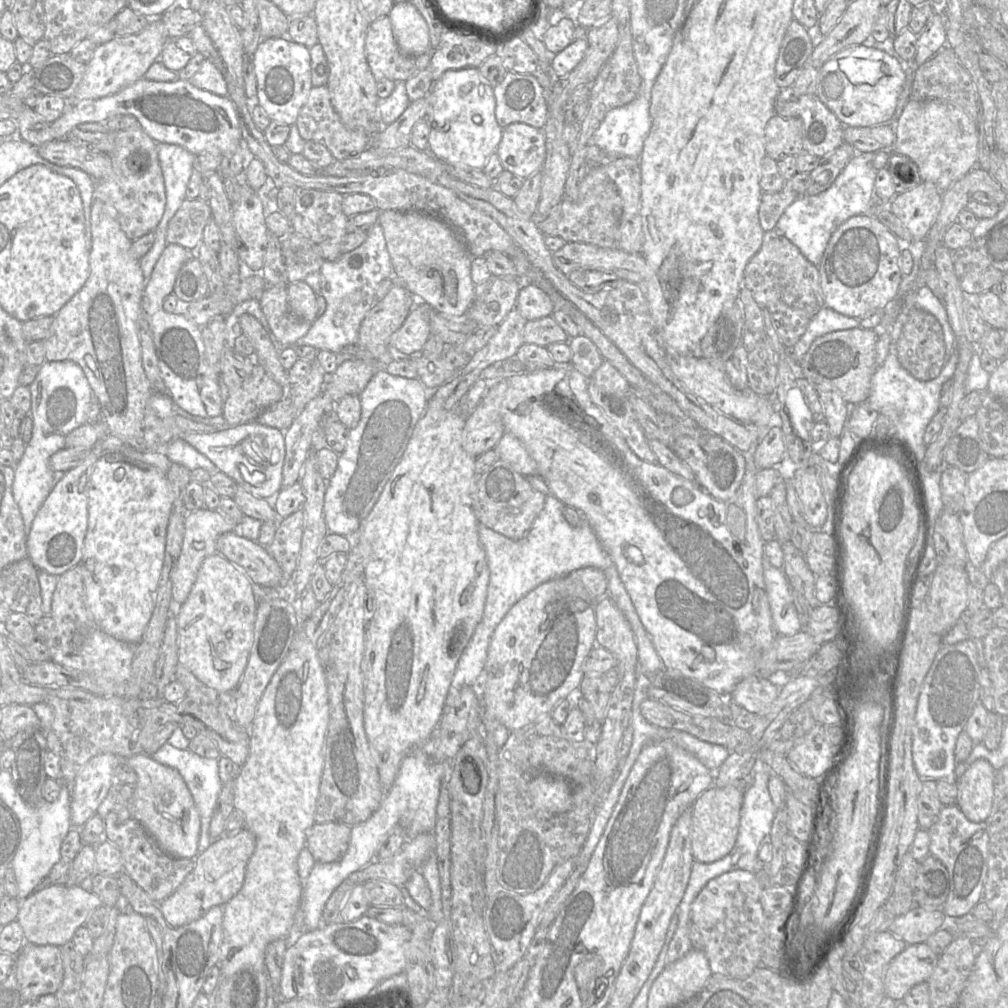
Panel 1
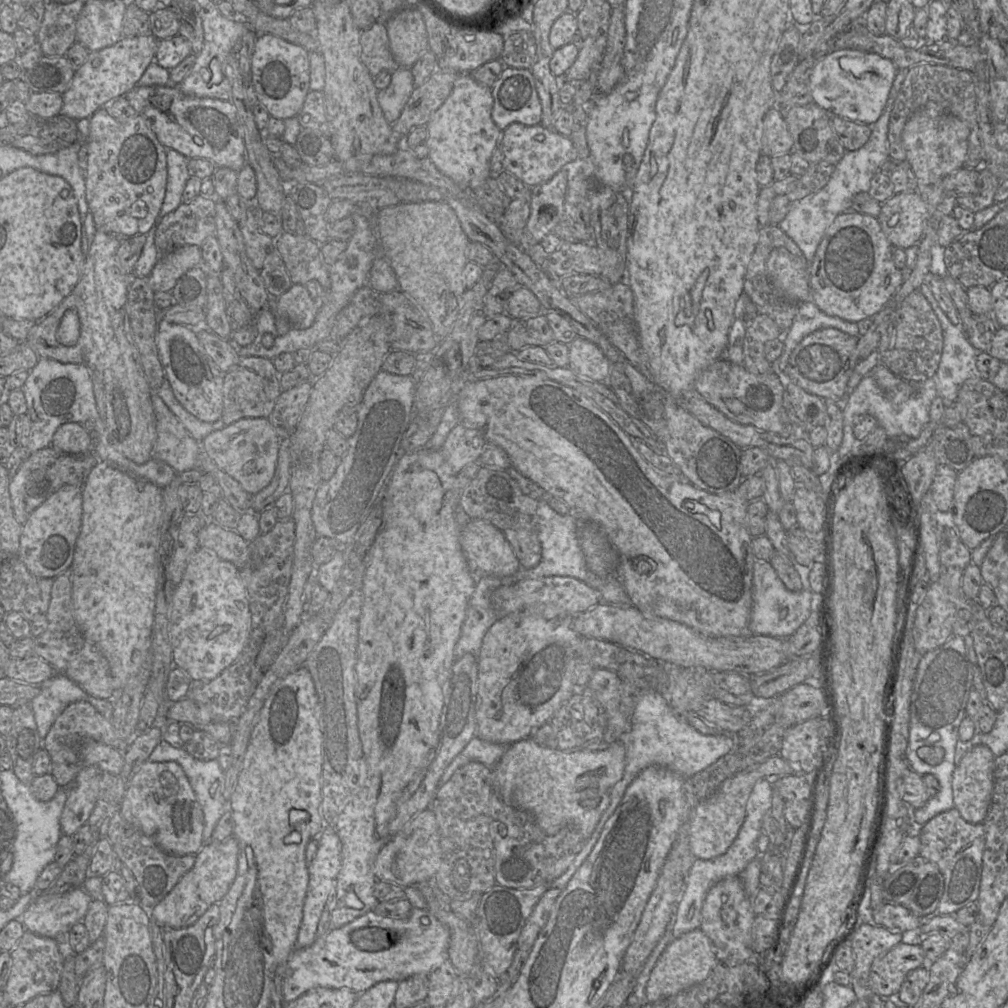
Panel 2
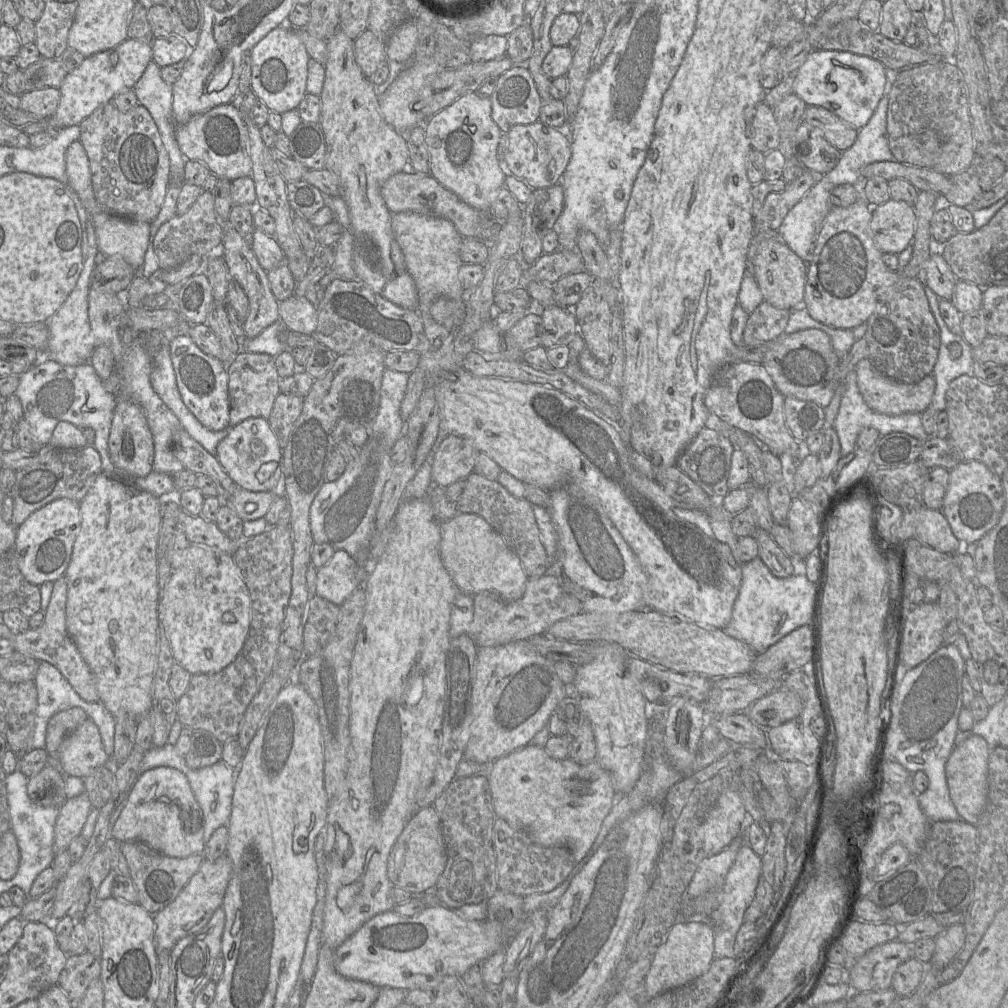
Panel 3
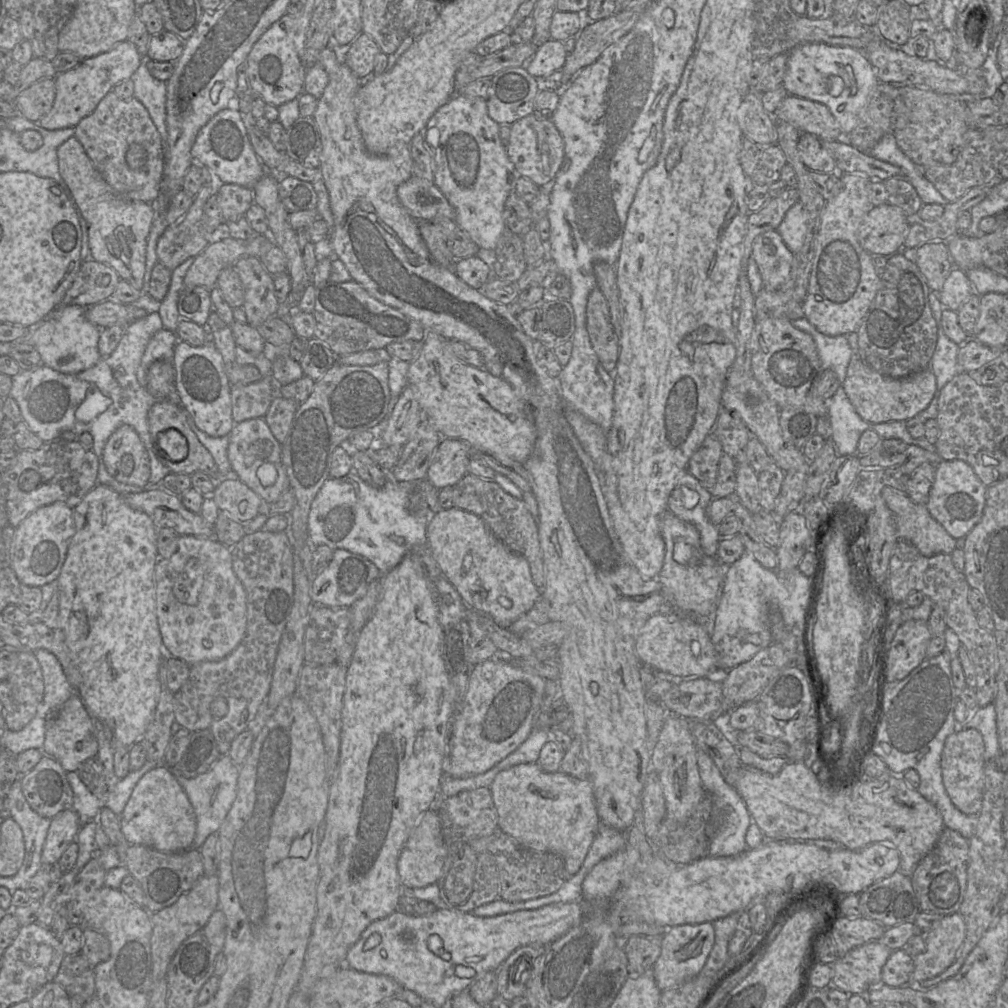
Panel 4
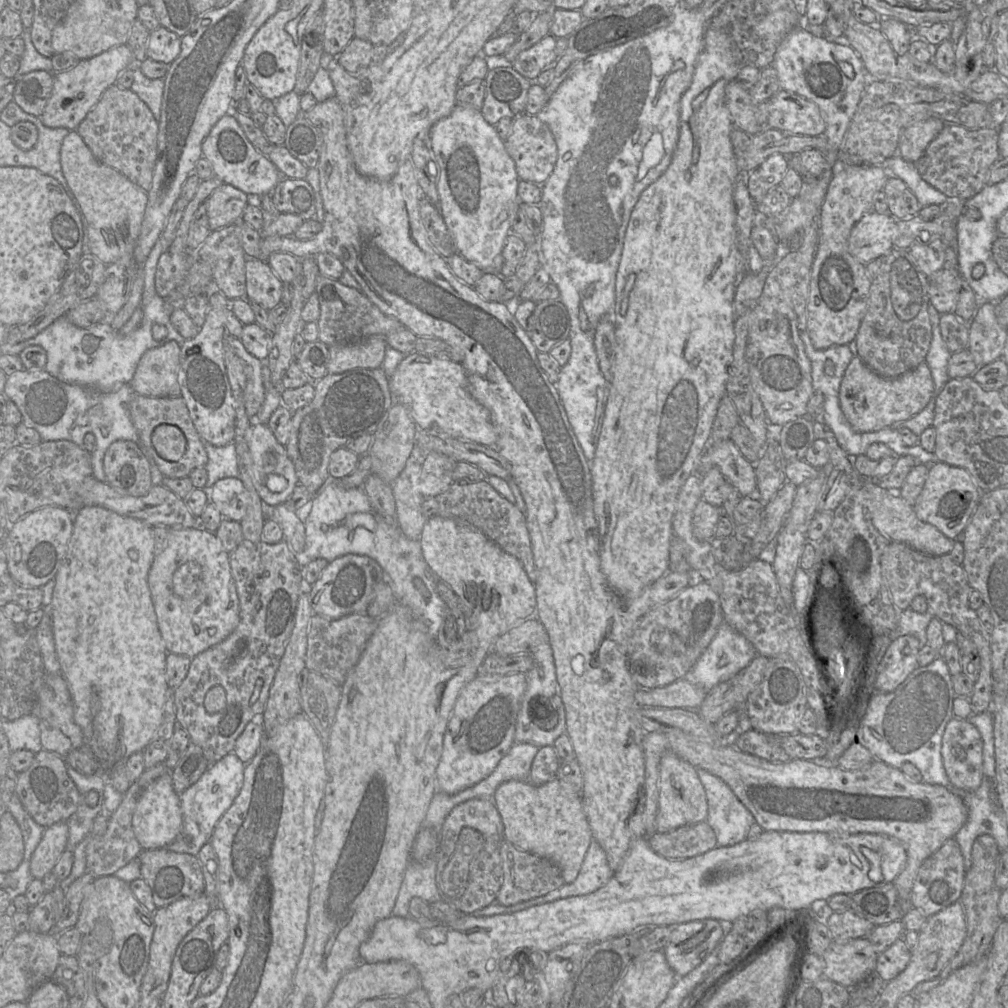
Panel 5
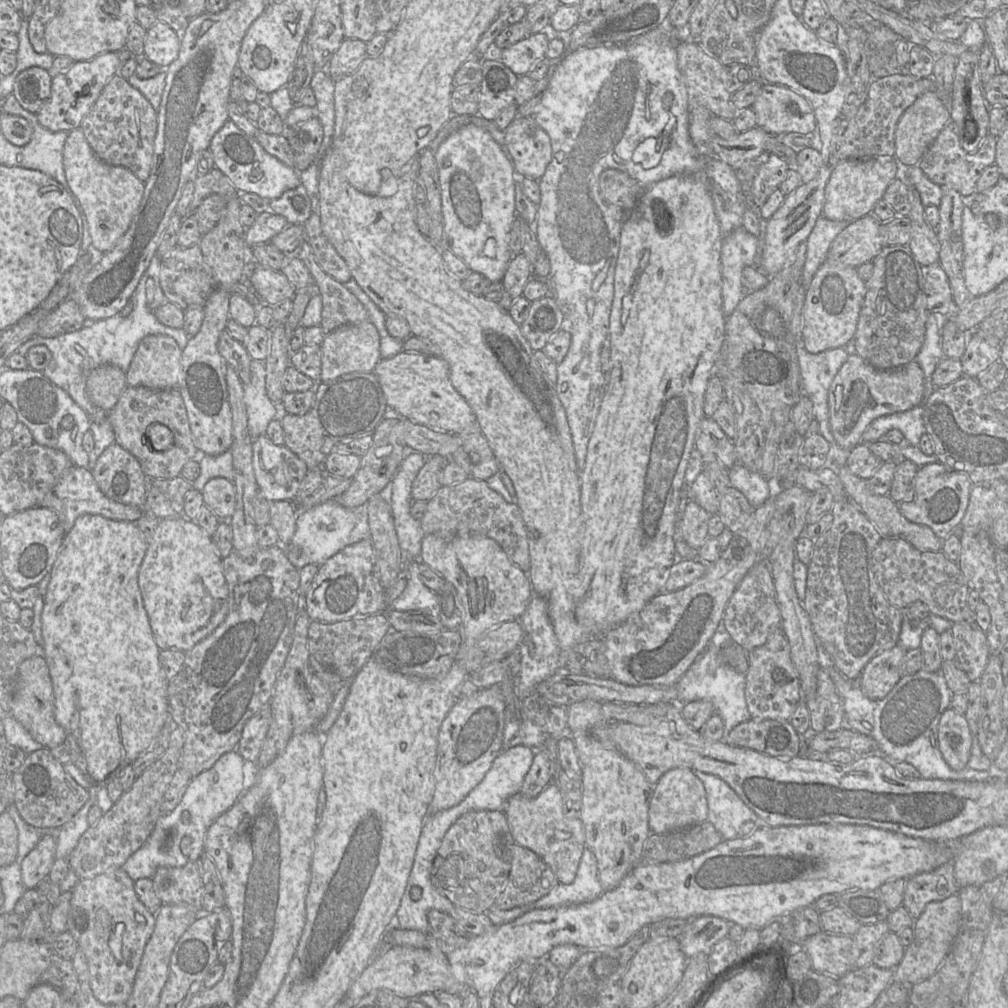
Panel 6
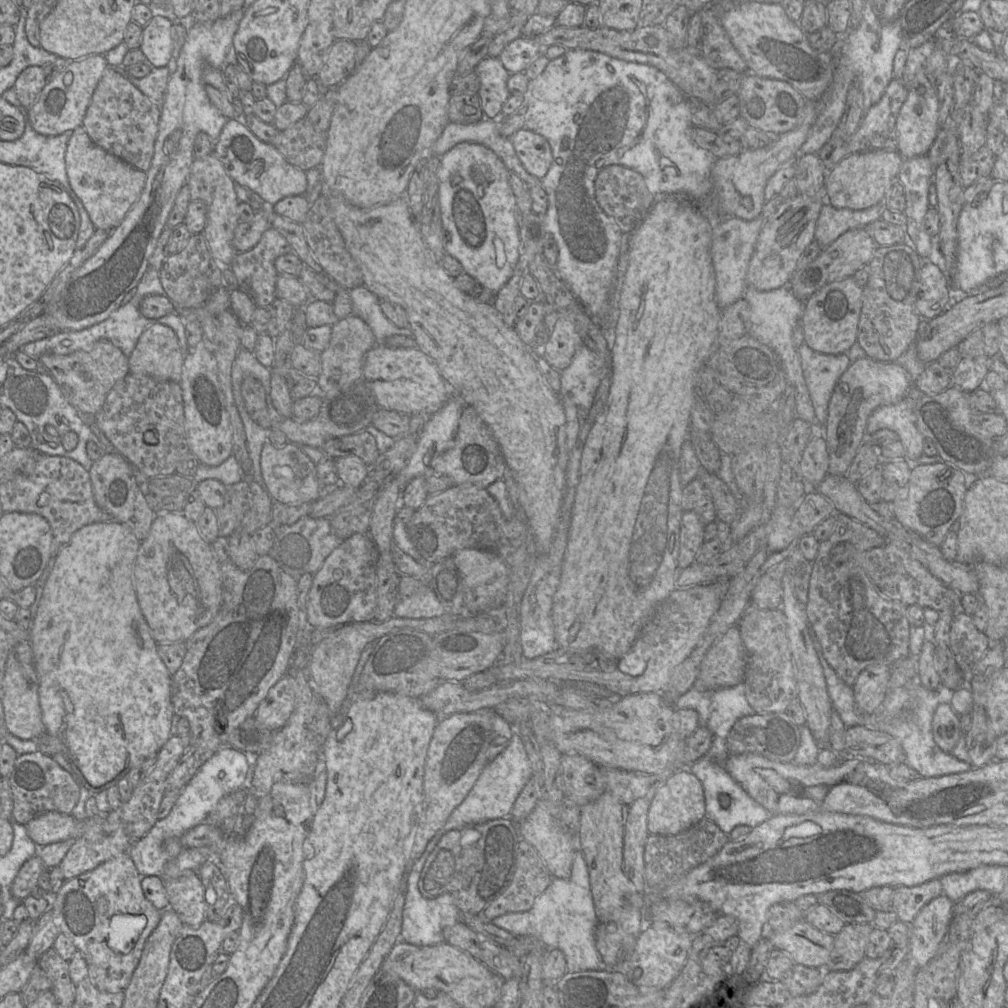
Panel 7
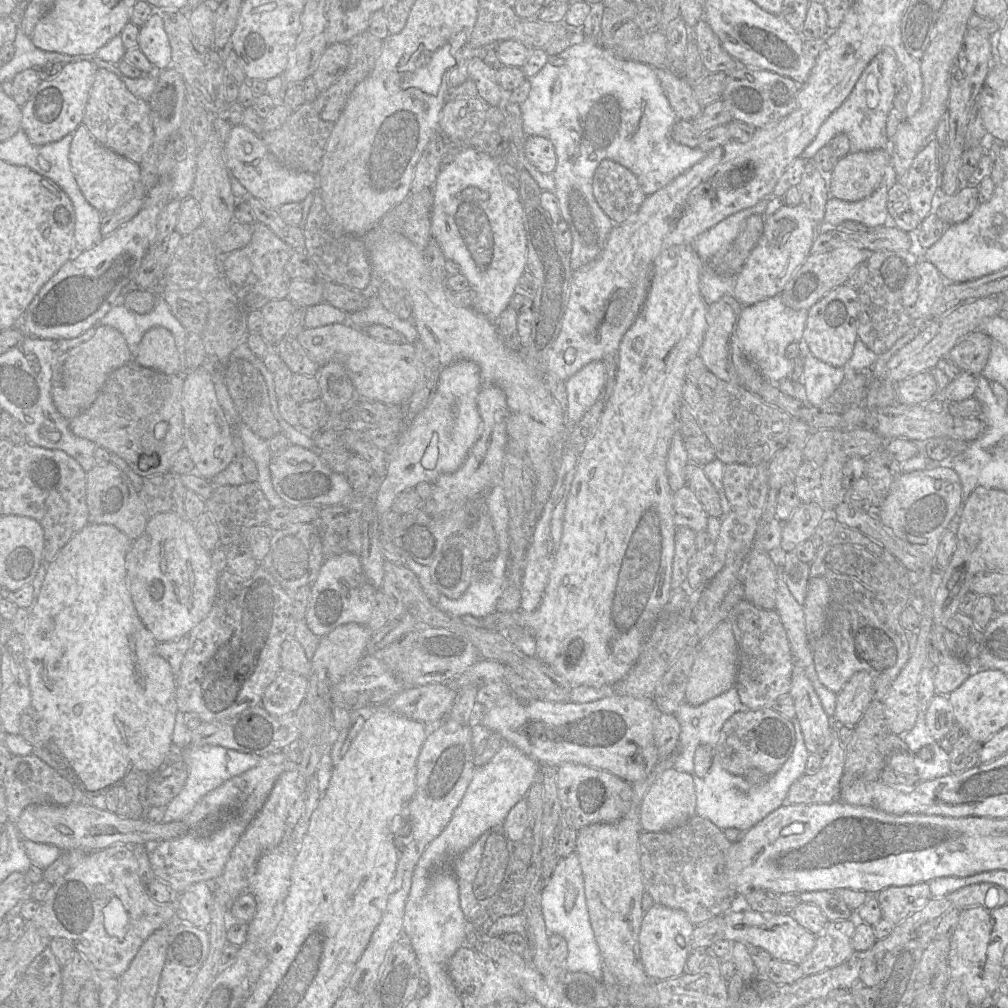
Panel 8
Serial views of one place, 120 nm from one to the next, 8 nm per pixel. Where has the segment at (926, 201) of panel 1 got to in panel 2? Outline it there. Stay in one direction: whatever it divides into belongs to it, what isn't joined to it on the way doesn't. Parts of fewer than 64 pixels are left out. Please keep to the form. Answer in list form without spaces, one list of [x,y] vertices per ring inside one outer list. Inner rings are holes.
[[[917,191],[894,193],[882,203],[877,219],[892,246],[907,249],[924,235],[928,209]]]

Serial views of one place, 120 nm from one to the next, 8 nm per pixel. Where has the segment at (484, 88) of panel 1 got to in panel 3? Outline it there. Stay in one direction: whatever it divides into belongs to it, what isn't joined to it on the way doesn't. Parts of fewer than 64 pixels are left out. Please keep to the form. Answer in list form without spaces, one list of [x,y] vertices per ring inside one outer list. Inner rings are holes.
[[[469,92],[433,115],[425,124],[425,143],[430,155],[430,174],[474,209],[489,213],[495,192],[507,174],[498,161],[502,131],[491,118],[491,99]]]

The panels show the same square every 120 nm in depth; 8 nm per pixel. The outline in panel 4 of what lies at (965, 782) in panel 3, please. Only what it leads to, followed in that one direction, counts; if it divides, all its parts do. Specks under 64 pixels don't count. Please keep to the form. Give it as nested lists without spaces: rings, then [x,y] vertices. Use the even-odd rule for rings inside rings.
[[[957,729],[945,740],[940,763],[943,784],[953,804],[966,815],[978,815],[981,811],[985,763],[984,741],[977,729]]]

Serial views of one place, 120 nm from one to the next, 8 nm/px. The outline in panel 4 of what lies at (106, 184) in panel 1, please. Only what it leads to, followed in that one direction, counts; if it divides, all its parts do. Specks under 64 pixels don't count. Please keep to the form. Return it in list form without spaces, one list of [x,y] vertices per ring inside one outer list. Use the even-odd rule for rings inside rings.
[[[113,90],[109,91],[95,110],[77,124],[75,137],[96,170],[118,195],[149,204],[157,201],[164,169],[163,141],[138,99],[120,99]]]

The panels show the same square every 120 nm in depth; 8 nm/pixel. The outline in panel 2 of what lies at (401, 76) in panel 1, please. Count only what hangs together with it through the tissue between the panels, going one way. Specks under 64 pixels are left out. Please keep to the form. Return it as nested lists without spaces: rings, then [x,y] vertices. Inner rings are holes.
[[[377,21],[362,31],[361,60],[373,77],[382,71],[394,72],[399,68],[389,46],[386,22]]]

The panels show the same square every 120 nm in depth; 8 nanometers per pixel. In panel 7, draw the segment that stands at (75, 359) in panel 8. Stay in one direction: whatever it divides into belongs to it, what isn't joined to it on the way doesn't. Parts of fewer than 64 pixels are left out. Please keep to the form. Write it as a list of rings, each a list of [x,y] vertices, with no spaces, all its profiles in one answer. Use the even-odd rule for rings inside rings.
[[[101,339],[90,350],[79,350],[68,355],[45,353],[39,359],[39,366],[49,371],[72,406],[83,416],[94,416],[114,385],[130,373],[128,362],[129,357],[121,349],[109,340]]]

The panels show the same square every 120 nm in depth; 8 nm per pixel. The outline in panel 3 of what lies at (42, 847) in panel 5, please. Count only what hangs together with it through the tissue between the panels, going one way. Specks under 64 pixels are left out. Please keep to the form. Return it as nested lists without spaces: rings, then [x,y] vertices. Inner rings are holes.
[[[86,791],[65,800],[55,823],[54,846],[56,851],[67,849],[71,841],[81,835],[92,809],[93,806]]]

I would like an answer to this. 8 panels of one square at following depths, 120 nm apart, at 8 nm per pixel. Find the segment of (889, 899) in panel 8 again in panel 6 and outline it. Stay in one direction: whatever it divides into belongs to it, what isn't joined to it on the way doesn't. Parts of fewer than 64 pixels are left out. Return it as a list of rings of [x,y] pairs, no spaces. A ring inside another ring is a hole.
[[[951,860],[930,872],[922,872],[906,879],[902,905],[916,920],[929,902],[945,900],[958,894],[958,891],[954,862]]]

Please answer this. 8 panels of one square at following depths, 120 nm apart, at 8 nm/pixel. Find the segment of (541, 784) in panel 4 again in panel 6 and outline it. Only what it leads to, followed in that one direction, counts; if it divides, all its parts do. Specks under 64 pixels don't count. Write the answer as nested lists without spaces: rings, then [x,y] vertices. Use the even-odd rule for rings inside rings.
[[[552,781],[534,798],[521,793],[511,797],[503,812],[515,843],[538,855],[553,871],[559,883],[571,884],[586,847],[585,833],[581,819],[571,817],[564,811],[557,783]]]

